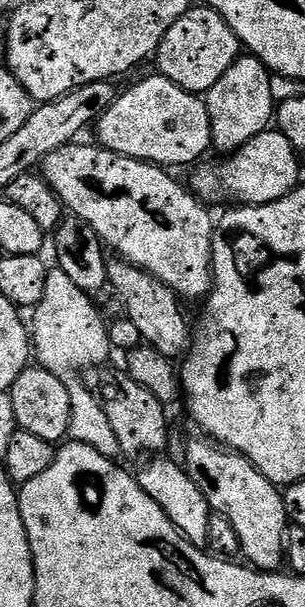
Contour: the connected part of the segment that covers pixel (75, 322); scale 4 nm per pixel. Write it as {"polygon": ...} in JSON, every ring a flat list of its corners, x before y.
{"polygon":[[54,268,48,276,48,285,44,288,44,300,40,300,38,306,33,307,34,326,32,322,32,354,37,365,43,370,52,372,68,388,68,400,70,401,70,432,69,437,80,444,88,444,88,448,96,448,100,456,117,459,120,455,120,444,116,441,116,432,112,432,112,424,108,420,108,412,104,412,102,399,86,387,82,379,82,370,90,370,98,366,109,354,112,354,110,336,108,333,107,319,102,319,100,311,94,307,95,299,85,294,80,288,76,288,75,282,70,279,68,272]]}

